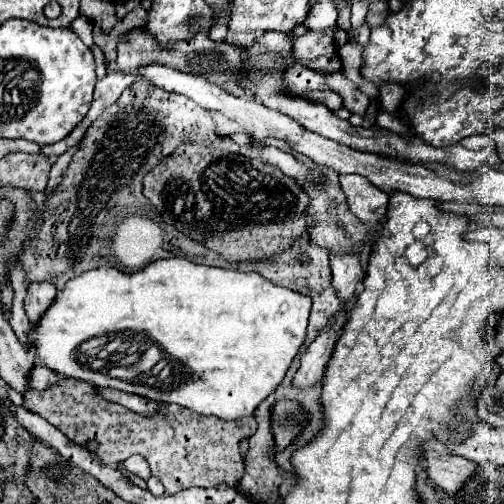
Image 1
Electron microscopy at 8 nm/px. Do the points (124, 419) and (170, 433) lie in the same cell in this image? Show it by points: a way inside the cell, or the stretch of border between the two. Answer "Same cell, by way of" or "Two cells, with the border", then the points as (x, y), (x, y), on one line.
Same cell, by way of (140, 427), (165, 427)

